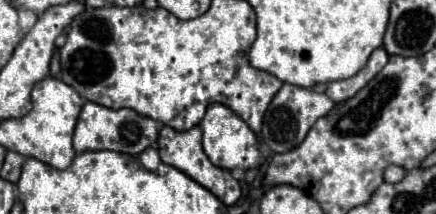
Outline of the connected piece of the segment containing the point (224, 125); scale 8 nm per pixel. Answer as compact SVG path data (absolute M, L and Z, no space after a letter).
M210 104L208 110L206 110L206 116L200 122L200 128L202 128L202 134L204 134L202 136L204 152L208 154L208 158L210 158L210 162L214 166L226 168L226 170L232 170L232 168L250 170L250 168L260 168L262 166L264 156L260 152L256 134L228 106L224 106L224 104Z

